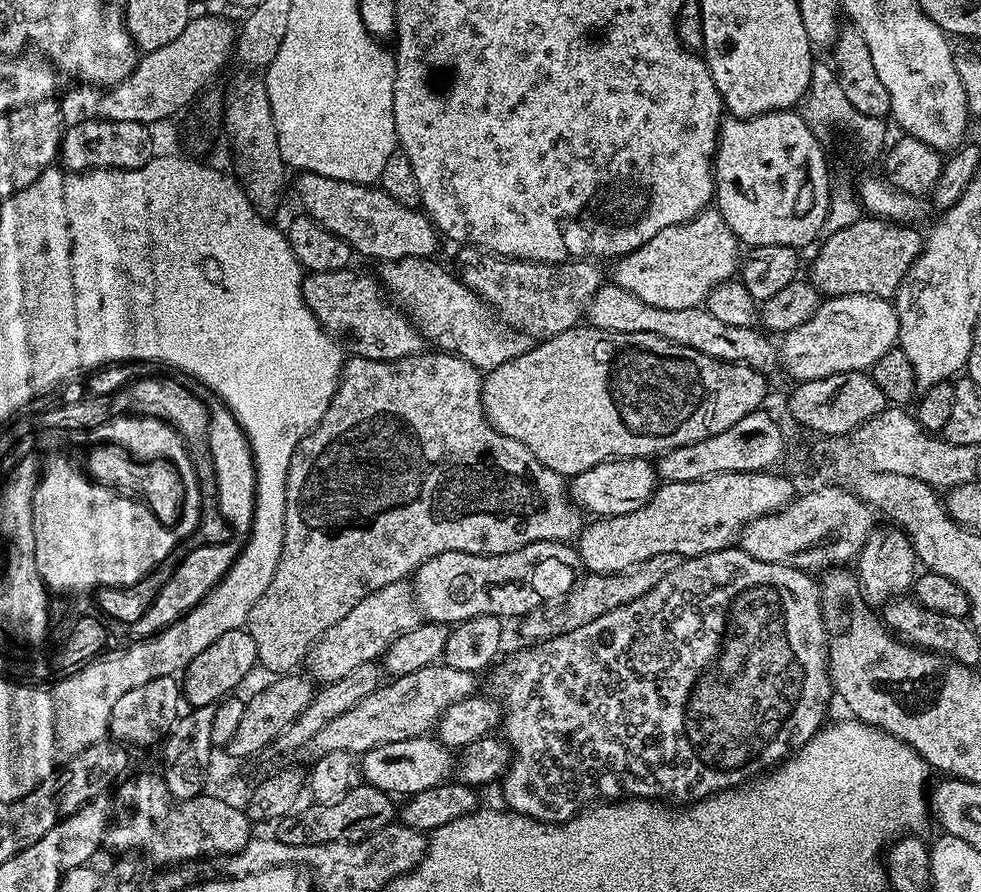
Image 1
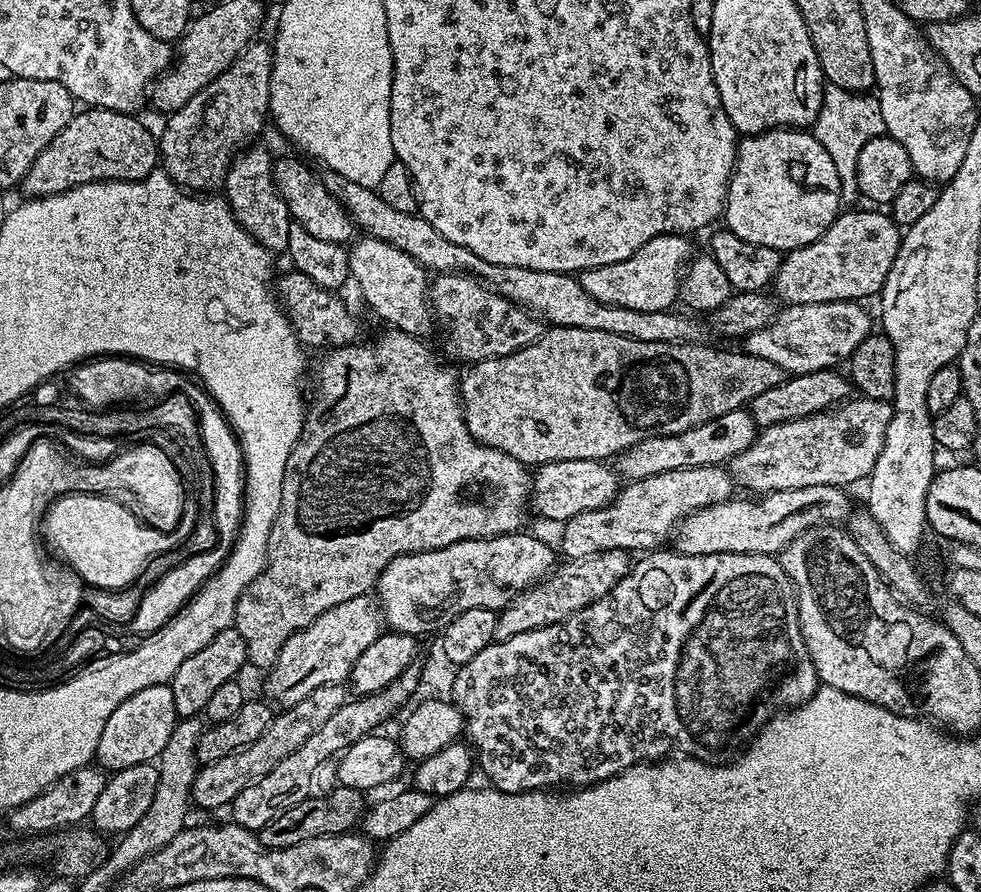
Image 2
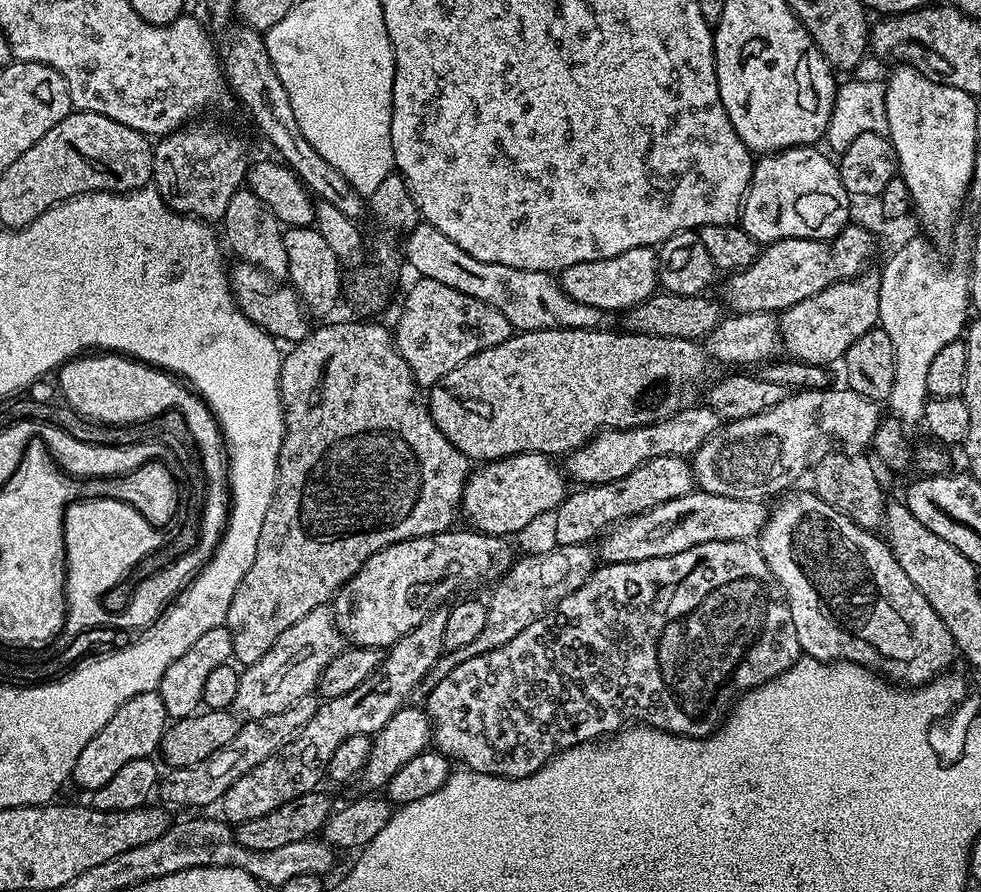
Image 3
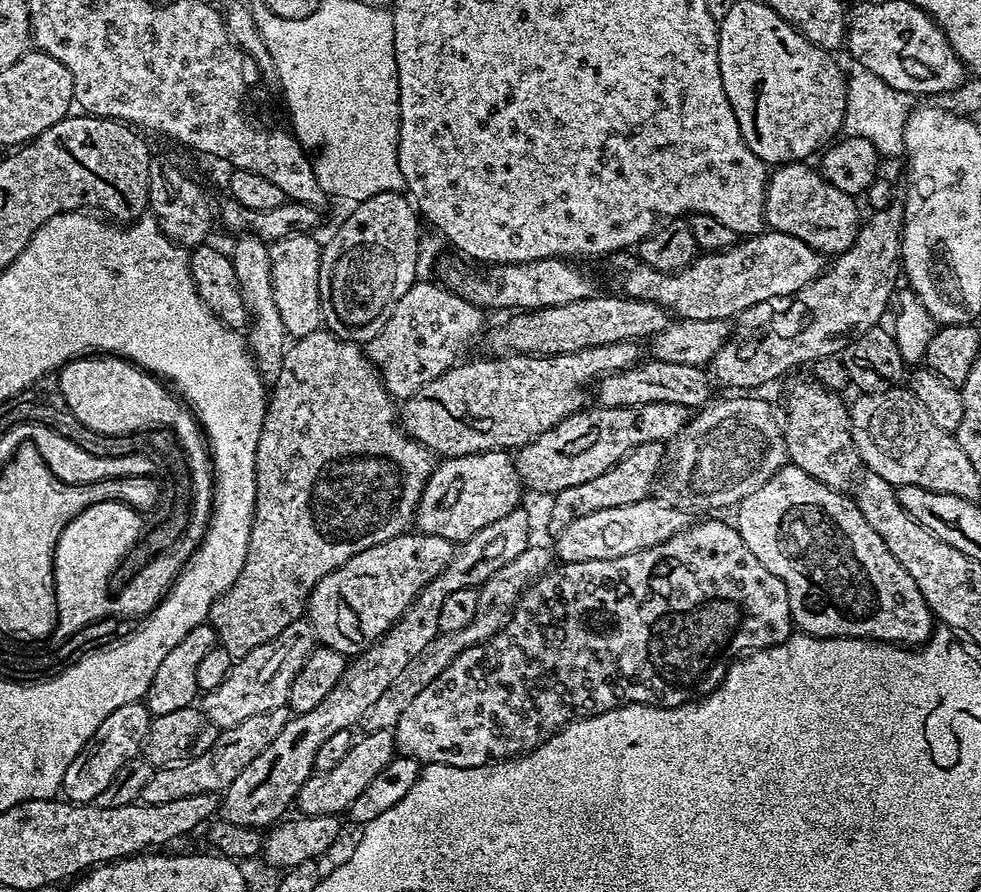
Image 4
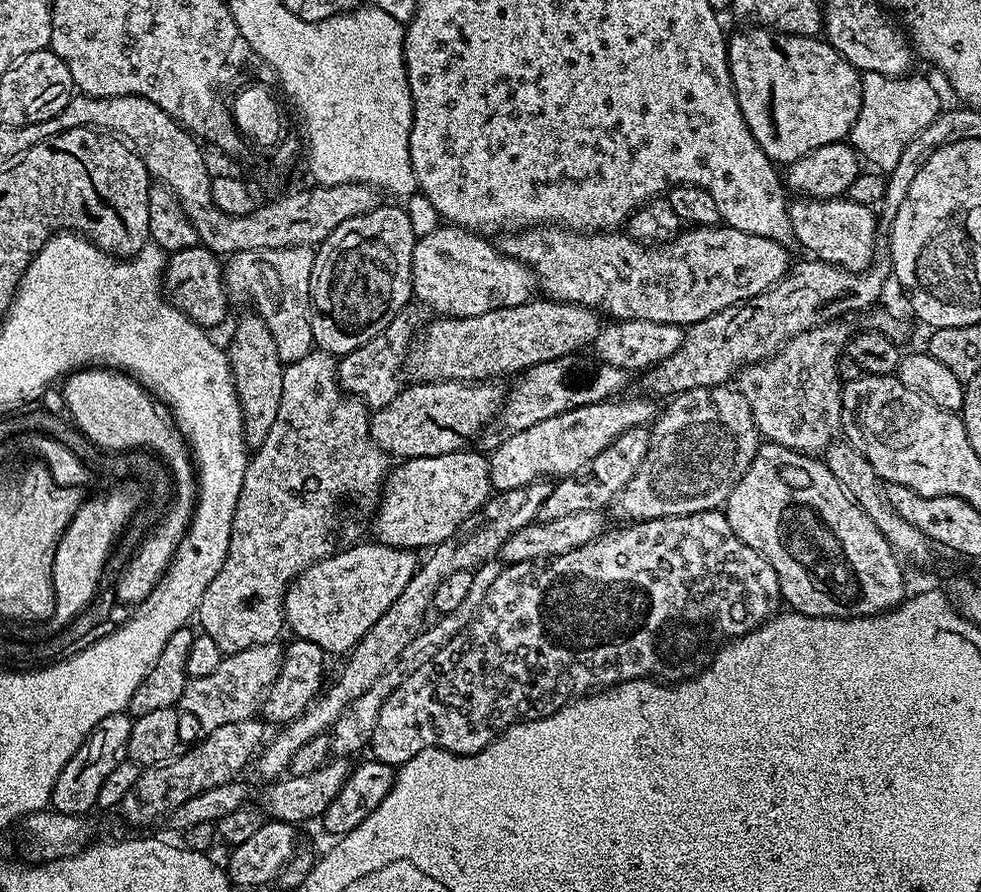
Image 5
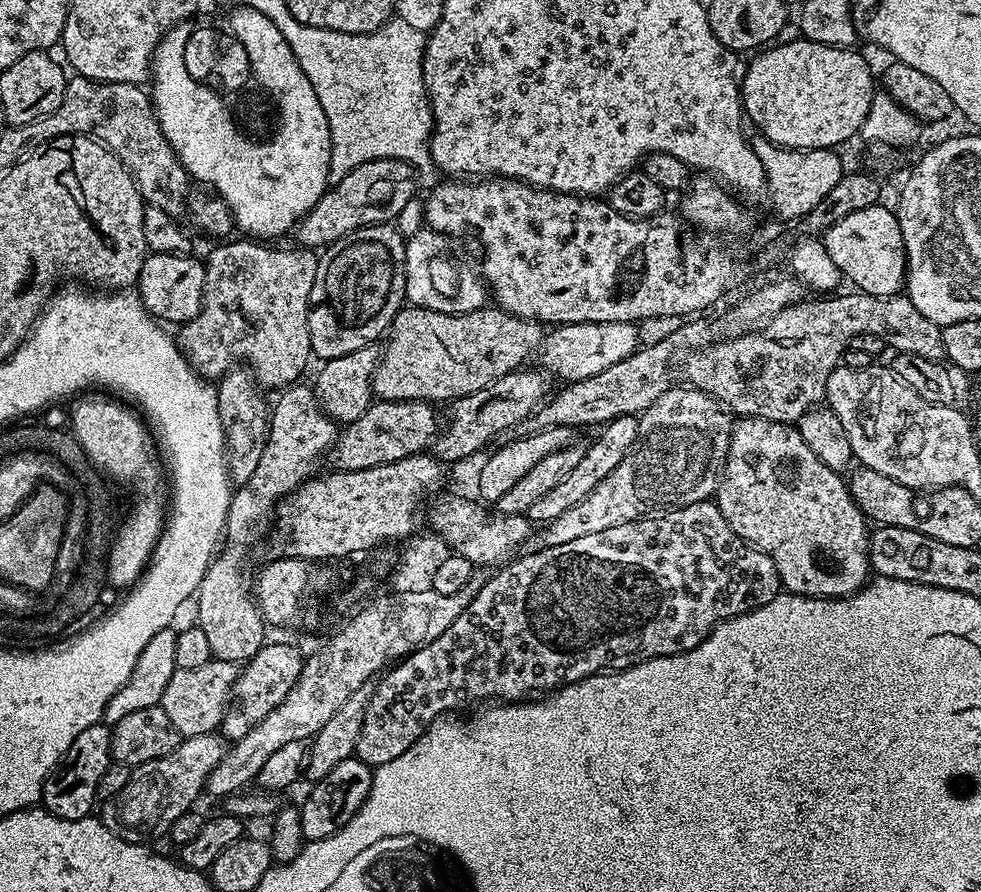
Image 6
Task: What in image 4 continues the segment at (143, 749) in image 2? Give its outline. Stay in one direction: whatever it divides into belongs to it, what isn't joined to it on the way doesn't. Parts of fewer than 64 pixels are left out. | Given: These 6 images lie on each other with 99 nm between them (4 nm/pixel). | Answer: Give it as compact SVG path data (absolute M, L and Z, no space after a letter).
M136 701L120 706L98 726L86 746L79 751L77 758L70 762L63 779L61 793L69 803L90 804L114 779L114 775L130 761L137 757L144 747L144 740L152 715L145 703Z

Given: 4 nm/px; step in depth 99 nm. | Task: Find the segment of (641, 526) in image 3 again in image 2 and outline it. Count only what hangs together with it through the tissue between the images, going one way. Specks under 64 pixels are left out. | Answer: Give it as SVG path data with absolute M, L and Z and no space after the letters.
M802 486L794 490L778 490L777 492L769 492L761 495L759 498L748 498L752 500L736 500L737 498L729 498L720 504L711 504L702 510L690 513L685 520L680 521L678 531L675 533L674 544L675 551L679 552L681 556L701 556L702 554L718 554L719 552L763 552L765 554L779 554L787 548L788 543L792 540L797 540L804 532L810 528L817 526L836 526L841 522L847 521L850 515L848 509L848 496L843 487L835 488L834 486Z

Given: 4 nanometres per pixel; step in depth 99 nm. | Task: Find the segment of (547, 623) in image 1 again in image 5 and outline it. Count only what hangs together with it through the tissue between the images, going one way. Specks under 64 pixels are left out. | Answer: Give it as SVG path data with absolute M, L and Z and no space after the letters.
M499 559L488 560L482 567L475 569L472 572L470 591L466 593L462 606L458 606L458 610L454 610L450 614L436 618L436 621L433 619L424 631L418 634L418 638L414 638L414 642L410 642L410 646L406 646L406 650L402 650L402 654L398 654L396 661L382 674L382 678L378 678L378 682L374 682L374 686L370 686L370 690L366 690L366 694L362 694L362 698L356 698L354 702L350 702L350 706L346 710L342 710L342 714L333 722L330 729L333 757L352 758L355 752L360 752L363 748L365 751L371 745L374 726L378 726L378 714L382 714L382 706L386 702L386 698L390 698L390 694L394 694L394 690L398 690L398 686L402 686L402 682L406 678L410 678L410 674L414 674L414 670L418 670L423 664L430 662L434 658L434 654L438 654L438 650L442 650L442 646L446 646L458 633L466 630L466 626L474 619L476 612L482 606L490 586L494 586L494 578L498 578L501 569L502 564Z

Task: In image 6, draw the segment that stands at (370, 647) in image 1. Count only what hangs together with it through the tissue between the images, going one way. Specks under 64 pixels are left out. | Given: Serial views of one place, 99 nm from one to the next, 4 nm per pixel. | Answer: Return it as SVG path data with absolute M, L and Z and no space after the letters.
M215 658L197 669L177 668L161 696L159 705L166 711L171 725L178 730L181 737L196 737L198 734L213 732L224 717L238 676L239 667L236 664Z

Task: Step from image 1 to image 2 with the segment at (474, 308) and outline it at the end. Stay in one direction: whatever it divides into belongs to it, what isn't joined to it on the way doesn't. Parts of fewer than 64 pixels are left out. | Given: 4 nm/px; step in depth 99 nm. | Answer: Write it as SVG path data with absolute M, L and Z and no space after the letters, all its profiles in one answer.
M367 234L359 238L353 239L348 248L348 275L354 284L358 284L363 298L373 312L386 322L385 325L412 336L425 337L432 326L433 316L427 298L427 269L414 262L406 250L390 246L390 242L382 242Z

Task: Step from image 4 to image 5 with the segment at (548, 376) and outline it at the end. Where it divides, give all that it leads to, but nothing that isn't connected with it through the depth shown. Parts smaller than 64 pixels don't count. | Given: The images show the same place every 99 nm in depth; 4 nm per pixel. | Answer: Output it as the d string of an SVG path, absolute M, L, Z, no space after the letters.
M433 380L409 383L386 406L371 413L372 440L392 458L437 456L459 452L469 447L468 440L475 441L497 419L505 393L496 382L461 382L459 380Z

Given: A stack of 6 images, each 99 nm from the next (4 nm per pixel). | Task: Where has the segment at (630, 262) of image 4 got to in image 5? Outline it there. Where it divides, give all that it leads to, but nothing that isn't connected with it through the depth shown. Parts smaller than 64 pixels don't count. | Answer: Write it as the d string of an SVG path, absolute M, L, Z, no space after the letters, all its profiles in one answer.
M559 226L516 230L505 235L503 240L502 250L532 269L538 277L539 291L547 299L595 308L612 320L645 320L691 326L770 290L790 271L789 249L785 245L727 226L693 227L681 231L679 236L663 246L649 246L620 230L586 233Z

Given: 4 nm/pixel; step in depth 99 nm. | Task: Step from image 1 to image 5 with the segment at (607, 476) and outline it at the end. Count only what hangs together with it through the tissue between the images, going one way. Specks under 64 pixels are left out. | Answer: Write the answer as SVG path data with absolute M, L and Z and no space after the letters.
M461 450L437 456L414 456L395 465L389 475L380 498L380 507L374 517L374 536L379 543L395 548L413 550L431 550L441 544L450 534L454 534L470 518L479 512L493 495L494 489L490 482L488 456L479 451Z

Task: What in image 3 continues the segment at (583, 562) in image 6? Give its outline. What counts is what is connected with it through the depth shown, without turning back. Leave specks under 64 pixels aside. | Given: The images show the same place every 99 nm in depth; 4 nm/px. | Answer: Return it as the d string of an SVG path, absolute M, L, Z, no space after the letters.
M715 540L702 542L702 546L690 546L690 550L682 550L682 554L670 554L666 558L646 558L642 562L625 564L605 563L597 567L592 577L582 586L578 586L578 590L559 600L547 616L541 616L539 620L526 626L526 630L522 630L518 638L510 638L506 646L498 646L462 662L454 670L450 670L450 674L435 681L436 685L428 696L428 704L426 703L432 726L431 743L435 751L446 756L449 761L461 760L465 769L521 780L537 772L560 752L576 744L607 738L633 722L649 728L661 728L663 732L673 732L679 736L703 738L712 735L723 725L737 697L751 688L773 680L778 674L794 666L801 655L798 630L794 630L794 618L790 614L786 594L774 578L770 566L766 566L759 547L751 543L742 540Z

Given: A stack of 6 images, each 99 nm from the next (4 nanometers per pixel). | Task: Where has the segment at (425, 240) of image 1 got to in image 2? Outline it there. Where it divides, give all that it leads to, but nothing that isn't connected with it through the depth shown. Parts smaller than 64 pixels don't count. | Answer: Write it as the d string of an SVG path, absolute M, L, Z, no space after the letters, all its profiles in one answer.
M284 156L272 166L272 177L276 192L286 202L286 210L290 210L293 221L302 226L302 230L310 230L314 238L322 238L325 242L347 245L354 236L354 225L348 211L340 205L338 198L326 190L323 175L311 168L311 163L303 164L301 157Z

